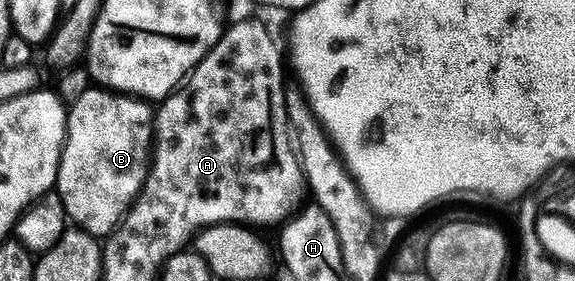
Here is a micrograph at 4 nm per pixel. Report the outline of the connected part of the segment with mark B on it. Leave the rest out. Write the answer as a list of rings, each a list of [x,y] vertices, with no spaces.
[[[91,88],[85,90],[76,101],[69,103],[66,116],[66,142],[62,146],[62,159],[58,165],[56,192],[64,204],[67,219],[69,219],[77,229],[87,230],[90,234],[95,236],[109,236],[113,234],[115,226],[125,218],[127,210],[130,209],[134,199],[137,198],[139,192],[142,191],[142,185],[146,183],[146,172],[152,157],[152,139],[154,137],[155,111],[152,109],[152,106],[150,110],[150,106],[151,103],[149,101],[143,100],[137,96],[120,94],[105,88]]]

